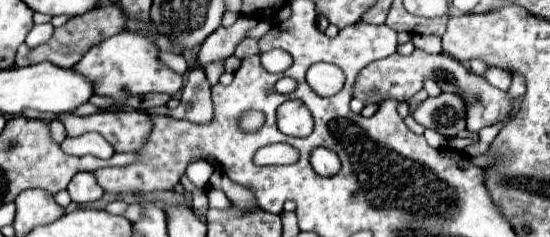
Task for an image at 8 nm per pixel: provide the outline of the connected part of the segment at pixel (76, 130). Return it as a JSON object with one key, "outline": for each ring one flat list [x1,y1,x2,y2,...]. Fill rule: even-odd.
{"outline":[[25,109,23,116,31,119,39,119,45,122,53,121,57,117,61,117,65,129,67,129,67,136,79,137,88,132,101,133,115,151,137,151,139,147,143,147,143,143,147,141,147,135,151,131,151,119,148,114,140,110,123,111,117,109,113,111,97,112,91,115,71,115,71,113,52,114,39,112,32,109]]}

